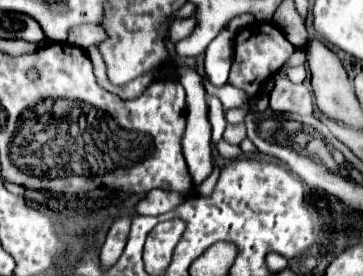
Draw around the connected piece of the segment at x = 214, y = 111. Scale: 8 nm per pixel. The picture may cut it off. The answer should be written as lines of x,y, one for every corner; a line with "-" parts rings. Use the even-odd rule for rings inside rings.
207,95
207,103
209,103
209,121
213,125
213,143
217,143
223,137
227,121
225,121
225,115
223,115
221,101
217,97

